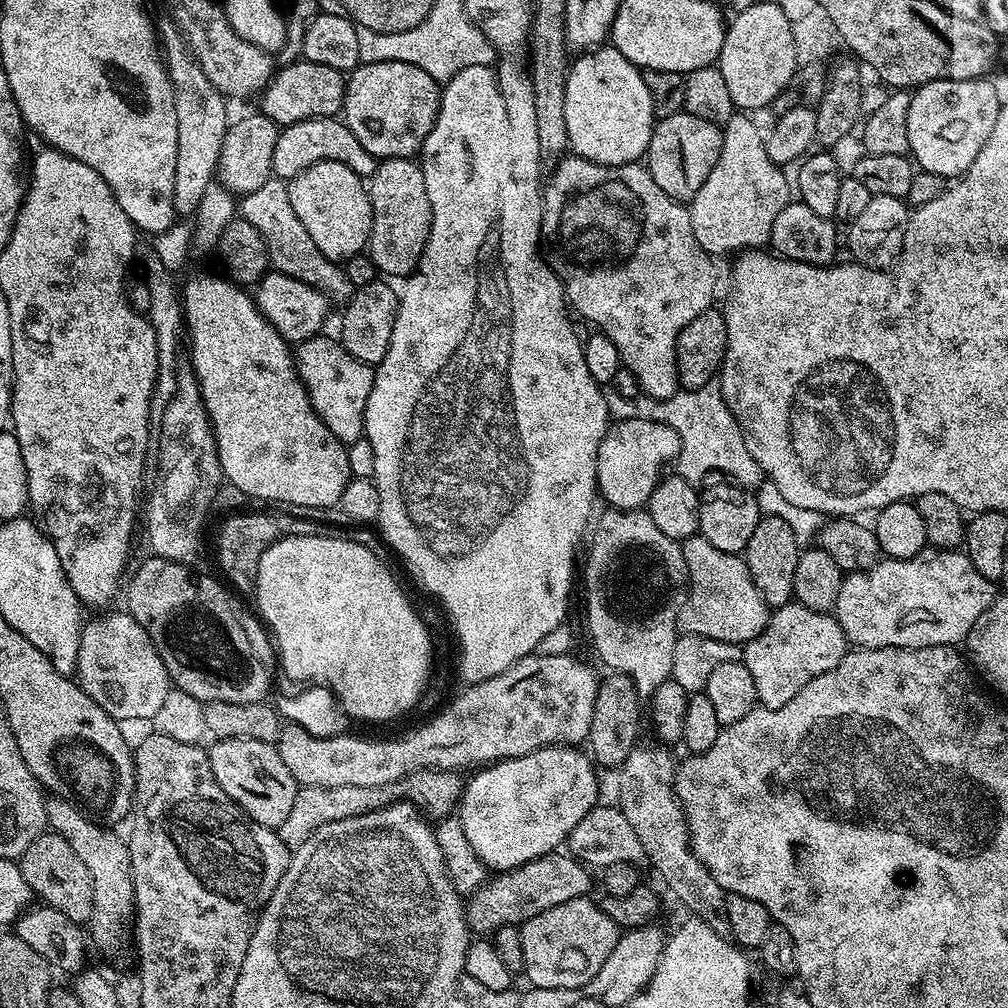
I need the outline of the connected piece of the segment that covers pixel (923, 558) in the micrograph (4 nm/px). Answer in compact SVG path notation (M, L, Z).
M925 546L921 552L905 560L881 559L870 570L849 572L838 594L834 615L845 633L860 636L868 632L869 641L877 648L925 648L926 646L953 646L967 641L970 630L998 595L997 585L990 578L982 578L974 570L967 551Z

